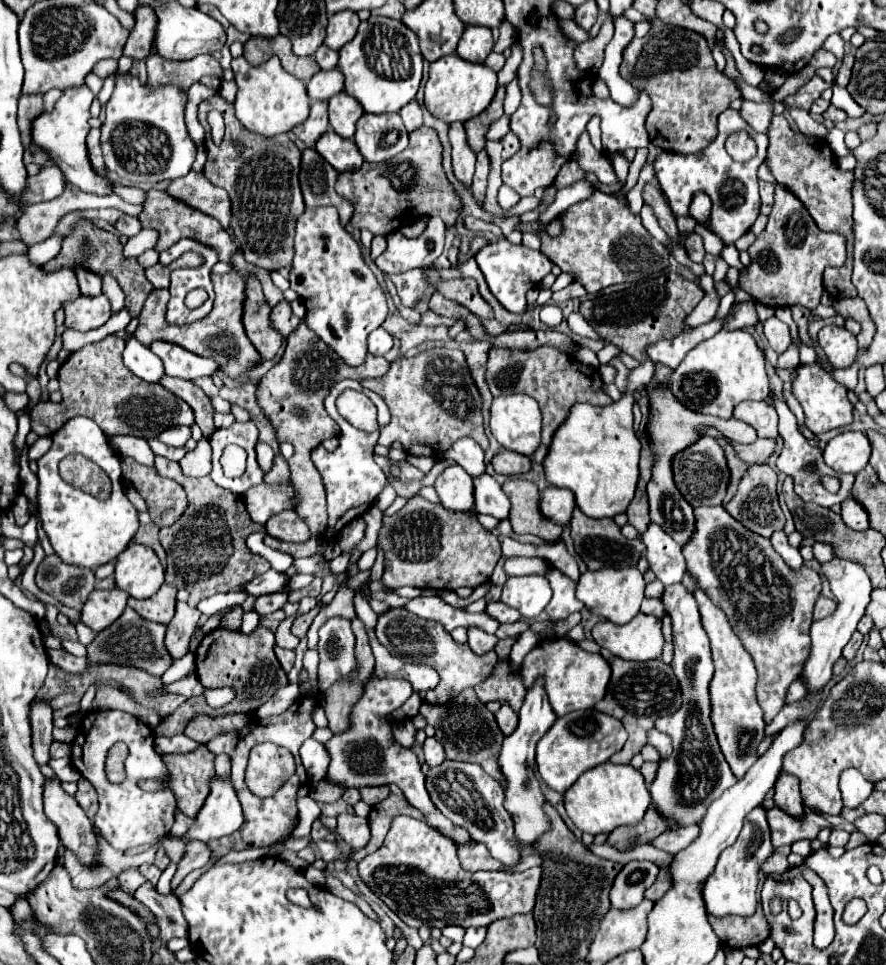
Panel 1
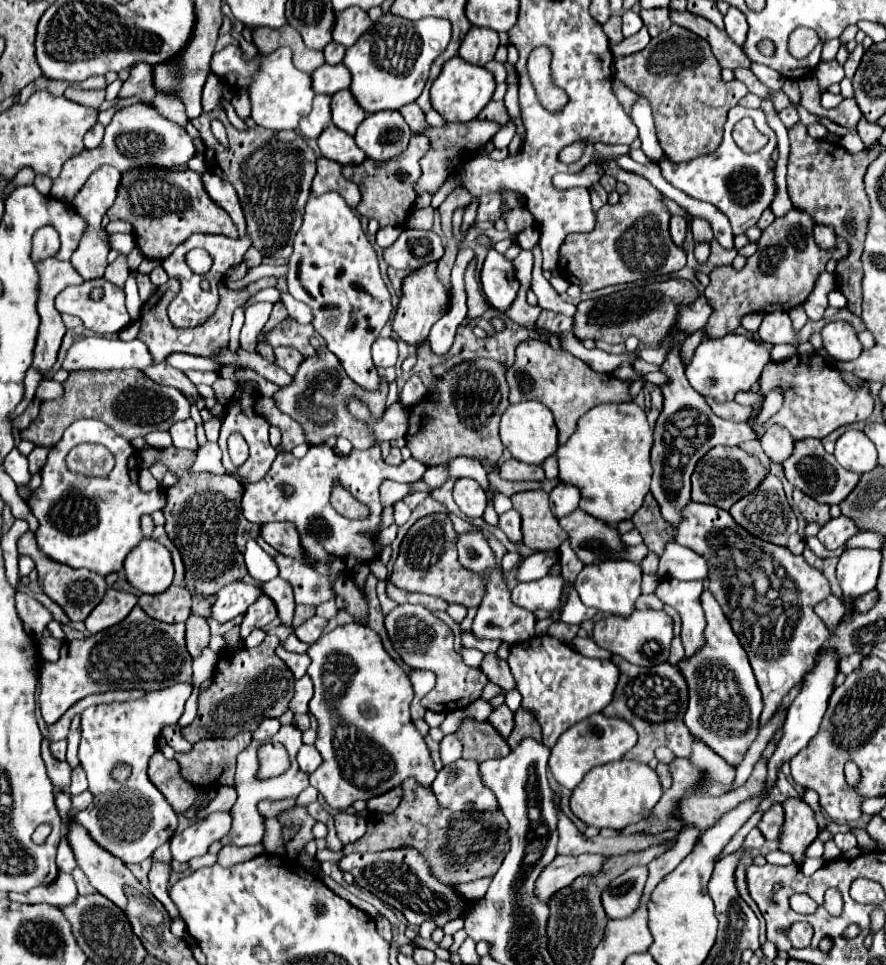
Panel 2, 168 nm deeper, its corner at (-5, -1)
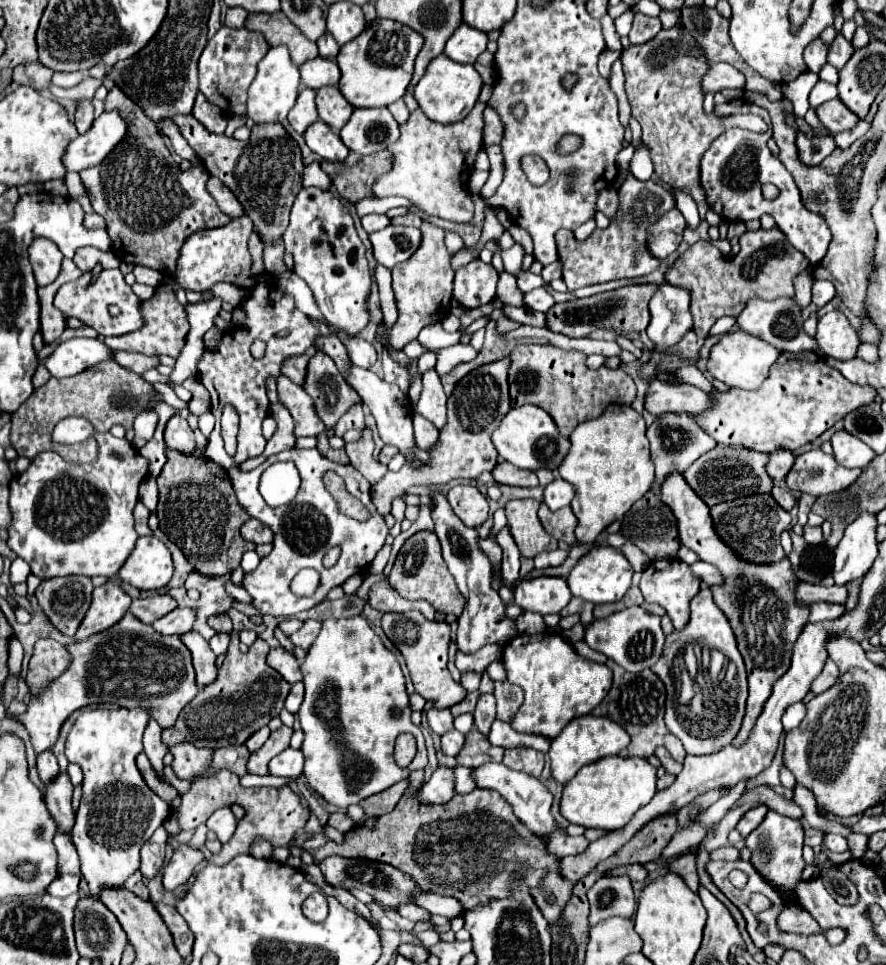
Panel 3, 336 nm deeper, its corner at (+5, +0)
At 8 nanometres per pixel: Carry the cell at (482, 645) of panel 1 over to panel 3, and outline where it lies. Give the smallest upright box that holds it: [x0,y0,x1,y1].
[494,682,524,722]

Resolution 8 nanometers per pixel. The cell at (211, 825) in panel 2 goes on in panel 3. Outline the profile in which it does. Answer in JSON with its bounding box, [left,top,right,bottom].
[162,846,204,892]

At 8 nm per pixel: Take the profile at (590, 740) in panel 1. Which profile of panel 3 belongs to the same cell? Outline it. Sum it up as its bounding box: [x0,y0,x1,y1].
[550,716,630,784]

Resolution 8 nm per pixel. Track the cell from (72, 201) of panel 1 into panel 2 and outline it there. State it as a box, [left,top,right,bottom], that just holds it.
[32,225,60,261]

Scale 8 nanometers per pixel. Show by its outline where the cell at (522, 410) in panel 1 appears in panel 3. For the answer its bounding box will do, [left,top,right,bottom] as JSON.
[492,406,570,474]

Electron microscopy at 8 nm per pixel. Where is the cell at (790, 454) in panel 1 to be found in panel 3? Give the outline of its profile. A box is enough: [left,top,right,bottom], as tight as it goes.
[786,450,860,496]

